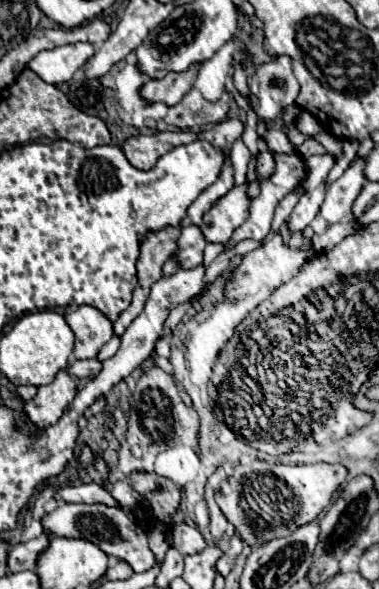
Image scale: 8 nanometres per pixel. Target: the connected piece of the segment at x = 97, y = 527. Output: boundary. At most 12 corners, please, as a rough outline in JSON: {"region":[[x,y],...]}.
{"region":[[63,504],[41,518],[51,536],[81,538],[155,564],[147,534],[121,508]]}

